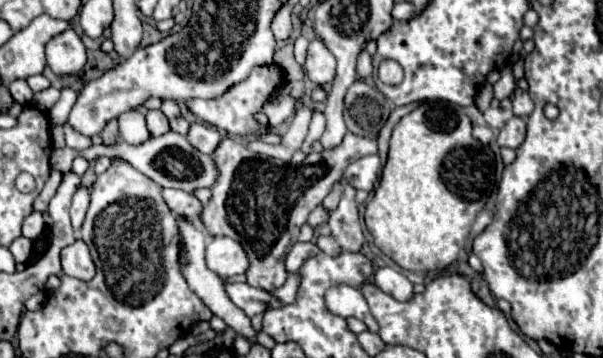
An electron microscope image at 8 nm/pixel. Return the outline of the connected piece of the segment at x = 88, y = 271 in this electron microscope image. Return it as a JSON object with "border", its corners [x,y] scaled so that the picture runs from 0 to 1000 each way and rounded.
{"border":[[[126,670],[103,698],[103,760],[129,782],[156,777],[156,732],[149,715],[149,693],[136,670]]]}

